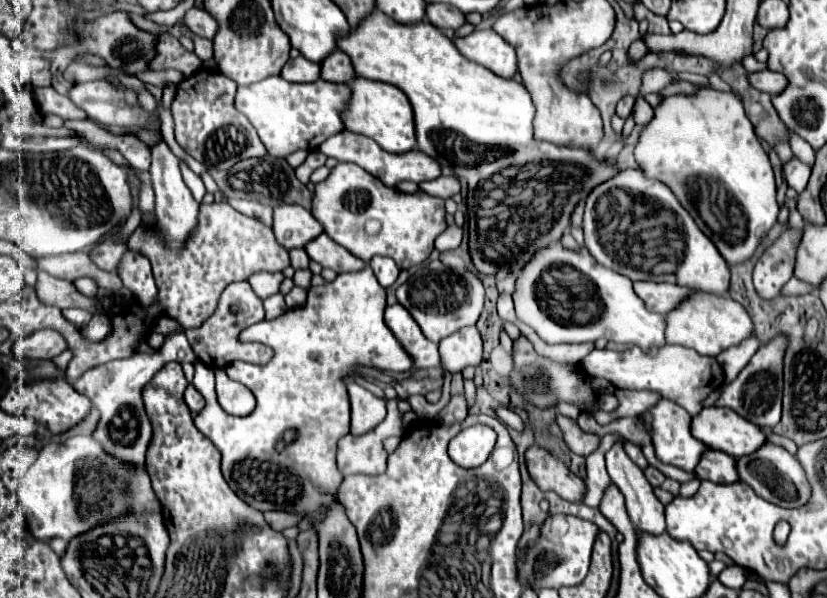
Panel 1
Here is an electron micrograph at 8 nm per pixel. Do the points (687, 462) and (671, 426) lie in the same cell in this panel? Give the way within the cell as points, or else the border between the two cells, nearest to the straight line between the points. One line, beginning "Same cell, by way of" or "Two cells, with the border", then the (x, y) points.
Same cell, by way of (687, 445)

